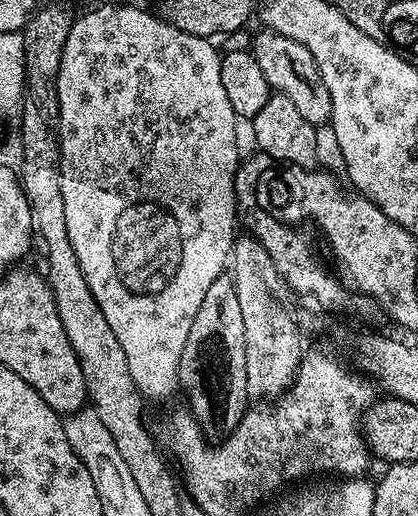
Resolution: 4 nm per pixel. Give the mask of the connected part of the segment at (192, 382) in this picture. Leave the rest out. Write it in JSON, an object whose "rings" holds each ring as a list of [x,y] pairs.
{"rings":[[[228,273],[220,274],[211,284],[191,332],[187,332],[187,344],[177,373],[180,393],[185,393],[188,409],[210,443],[229,438],[243,420],[250,405],[247,384],[247,356],[243,344],[243,315],[239,308],[239,296]]]}

